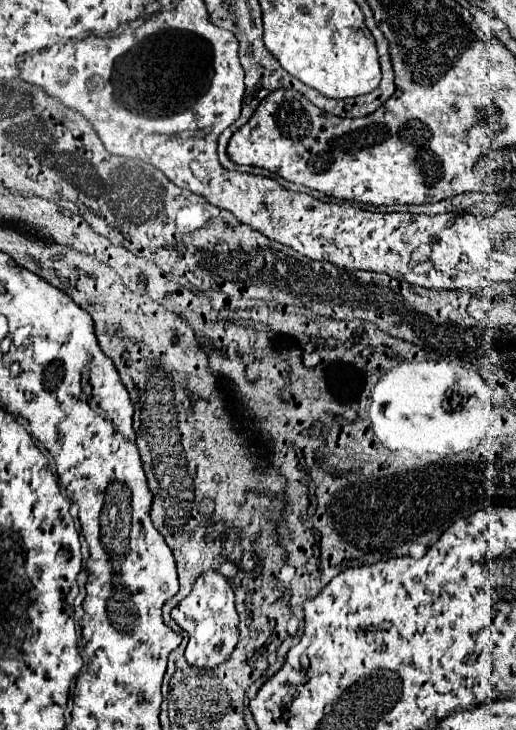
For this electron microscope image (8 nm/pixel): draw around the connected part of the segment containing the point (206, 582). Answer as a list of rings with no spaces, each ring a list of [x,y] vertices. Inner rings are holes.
[[[208,570],[208,574],[202,574],[196,582],[188,598],[184,598],[174,610],[172,620],[188,632],[188,646],[186,646],[186,662],[190,666],[198,668],[216,668],[224,664],[230,654],[234,652],[240,630],[238,630],[238,612],[234,608],[234,592],[226,578],[214,570]]]

